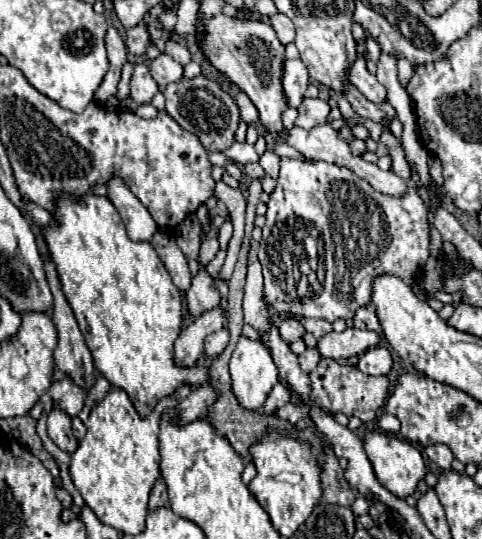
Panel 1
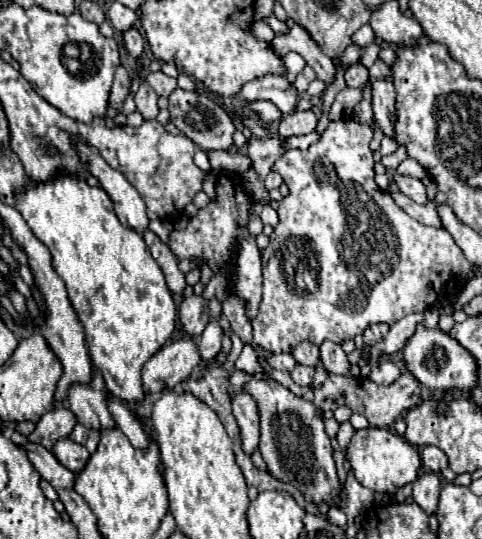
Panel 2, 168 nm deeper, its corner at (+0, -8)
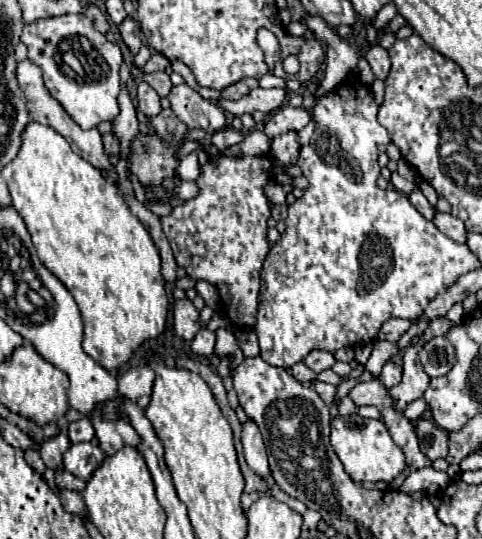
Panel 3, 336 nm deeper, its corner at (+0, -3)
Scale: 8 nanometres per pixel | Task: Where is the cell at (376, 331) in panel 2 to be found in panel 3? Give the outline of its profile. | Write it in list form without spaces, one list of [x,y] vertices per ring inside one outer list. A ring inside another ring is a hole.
[[[390,319],[382,325],[380,333],[378,333],[378,339],[386,339],[386,341],[398,341],[408,329],[410,329],[410,321],[406,319]]]

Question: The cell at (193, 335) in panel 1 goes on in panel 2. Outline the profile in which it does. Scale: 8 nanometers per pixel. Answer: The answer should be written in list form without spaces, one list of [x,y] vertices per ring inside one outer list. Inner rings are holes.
[[[182,338],[160,348],[142,368],[142,382],[148,394],[158,394],[164,388],[174,388],[176,384],[190,378],[190,374],[200,364],[200,352],[196,340]]]

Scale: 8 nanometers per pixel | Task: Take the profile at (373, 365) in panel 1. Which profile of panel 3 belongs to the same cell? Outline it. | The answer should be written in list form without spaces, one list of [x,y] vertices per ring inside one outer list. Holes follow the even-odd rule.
[[[388,361],[380,373],[380,381],[386,385],[386,387],[396,387],[396,383],[400,383],[402,379],[402,367],[398,367],[396,363]]]

